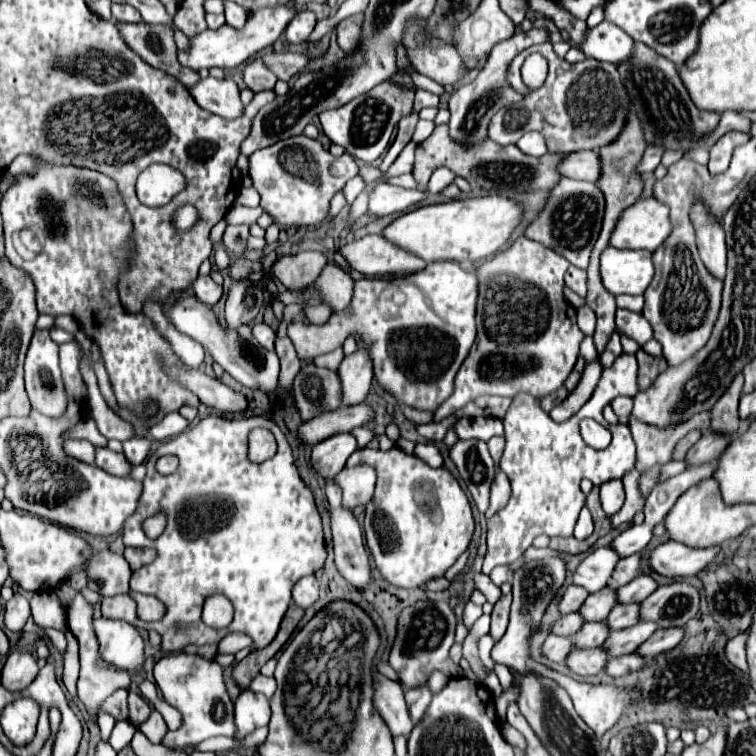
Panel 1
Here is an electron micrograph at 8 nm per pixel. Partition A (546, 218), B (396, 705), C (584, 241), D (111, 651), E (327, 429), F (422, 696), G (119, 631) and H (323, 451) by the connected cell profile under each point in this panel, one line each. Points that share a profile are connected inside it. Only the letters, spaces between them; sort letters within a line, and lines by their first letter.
A C
B
D G
E
F
H

